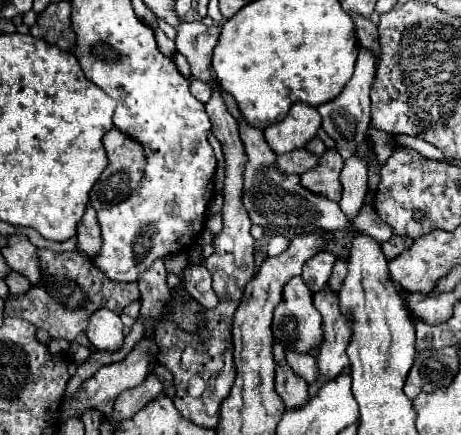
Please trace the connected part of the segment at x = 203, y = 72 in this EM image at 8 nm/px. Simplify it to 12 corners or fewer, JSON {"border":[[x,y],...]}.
{"border":[[182,22],[176,48],[194,78],[210,82],[220,26]]}

